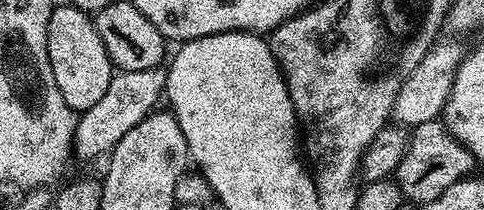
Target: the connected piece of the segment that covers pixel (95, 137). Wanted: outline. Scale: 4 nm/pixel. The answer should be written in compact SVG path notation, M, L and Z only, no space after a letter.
M152 67L149 70L122 71L114 74L111 85L102 100L97 101L91 109L80 114L74 135L74 154L83 159L99 155L106 156L113 147L161 101L166 85L166 70Z

